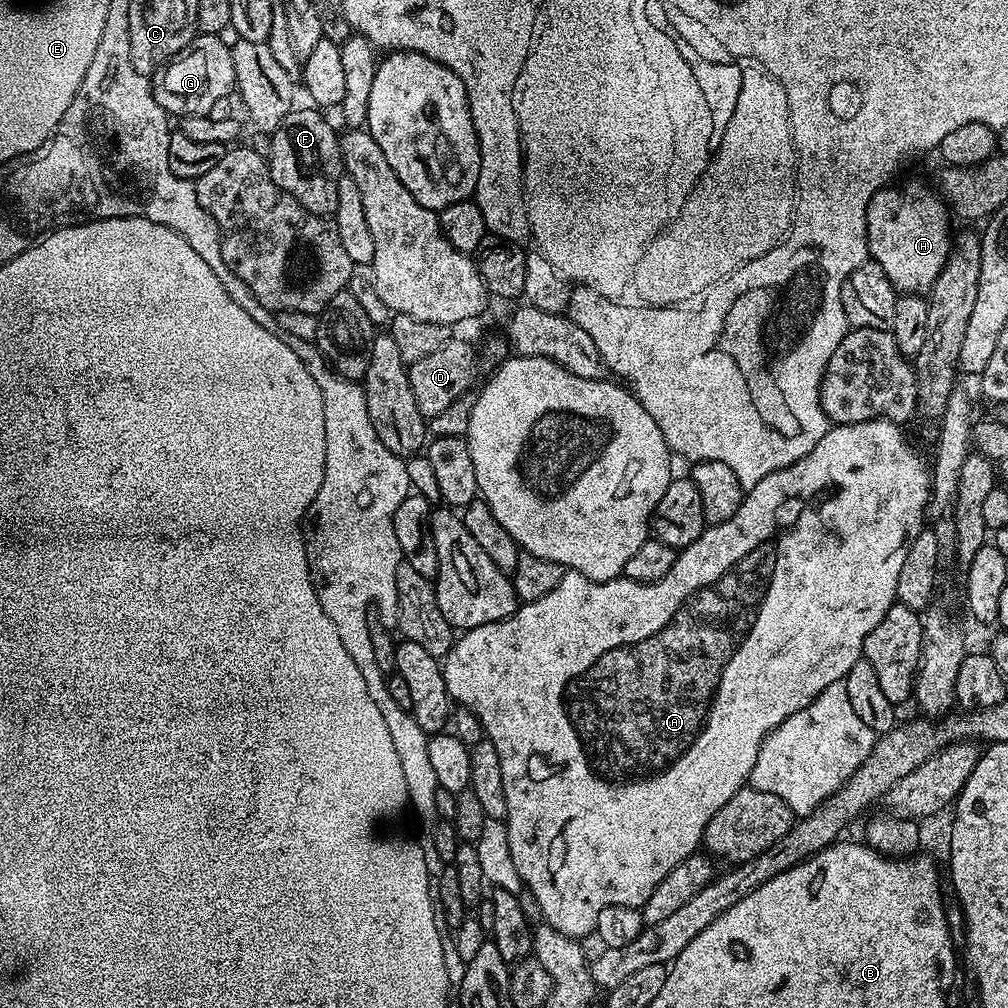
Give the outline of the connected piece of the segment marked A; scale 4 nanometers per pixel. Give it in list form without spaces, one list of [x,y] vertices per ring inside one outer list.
[[[867,420],[857,424],[838,424],[829,427],[828,432],[822,434],[822,438],[818,438],[815,446],[808,450],[806,458],[798,458],[798,462],[794,462],[782,470],[774,470],[774,474],[766,474],[766,478],[762,478],[762,482],[758,482],[758,486],[747,489],[742,506],[738,506],[734,518],[730,518],[721,524],[705,527],[704,532],[693,544],[679,549],[674,566],[670,566],[670,574],[666,574],[666,578],[662,578],[653,584],[643,584],[623,578],[591,580],[577,572],[565,571],[562,582],[558,582],[558,586],[554,586],[554,590],[550,590],[550,594],[546,594],[546,598],[538,598],[529,604],[521,603],[516,611],[511,616],[507,616],[505,620],[467,629],[461,635],[464,637],[461,640],[459,637],[453,643],[448,655],[442,660],[446,690],[449,697],[457,705],[470,709],[481,720],[485,737],[494,746],[494,750],[498,750],[498,758],[502,762],[502,786],[506,786],[506,810],[508,811],[506,823],[510,855],[523,887],[530,894],[534,894],[534,898],[538,898],[543,923],[554,926],[554,930],[558,930],[567,936],[585,938],[584,936],[591,937],[593,935],[598,922],[598,914],[602,914],[602,910],[606,910],[606,906],[630,906],[631,908],[643,909],[644,904],[650,898],[650,894],[654,894],[658,882],[662,882],[662,878],[666,878],[666,874],[670,874],[670,870],[674,870],[674,866],[678,866],[678,862],[682,862],[687,856],[693,855],[701,847],[704,831],[710,822],[710,818],[714,818],[714,814],[718,814],[718,810],[722,810],[722,806],[726,806],[726,802],[730,802],[730,798],[734,798],[734,794],[738,794],[738,790],[748,784],[748,776],[754,770],[754,762],[758,762],[758,750],[768,733],[773,732],[790,714],[798,714],[798,710],[810,706],[810,702],[814,702],[814,698],[818,698],[818,694],[822,694],[822,690],[826,690],[826,686],[843,680],[850,670],[850,666],[854,666],[854,662],[862,659],[864,643],[870,634],[870,630],[874,630],[874,626],[878,626],[878,622],[882,622],[882,618],[886,618],[886,610],[890,610],[892,605],[897,603],[898,574],[902,574],[902,562],[906,562],[906,554],[910,554],[910,546],[914,542],[914,538],[918,538],[918,534],[925,531],[926,528],[924,516],[926,520],[926,509],[929,507],[932,494],[930,464],[928,460],[924,461],[920,457],[919,450],[904,437],[904,431],[905,429],[901,425],[893,424],[891,420]]]

